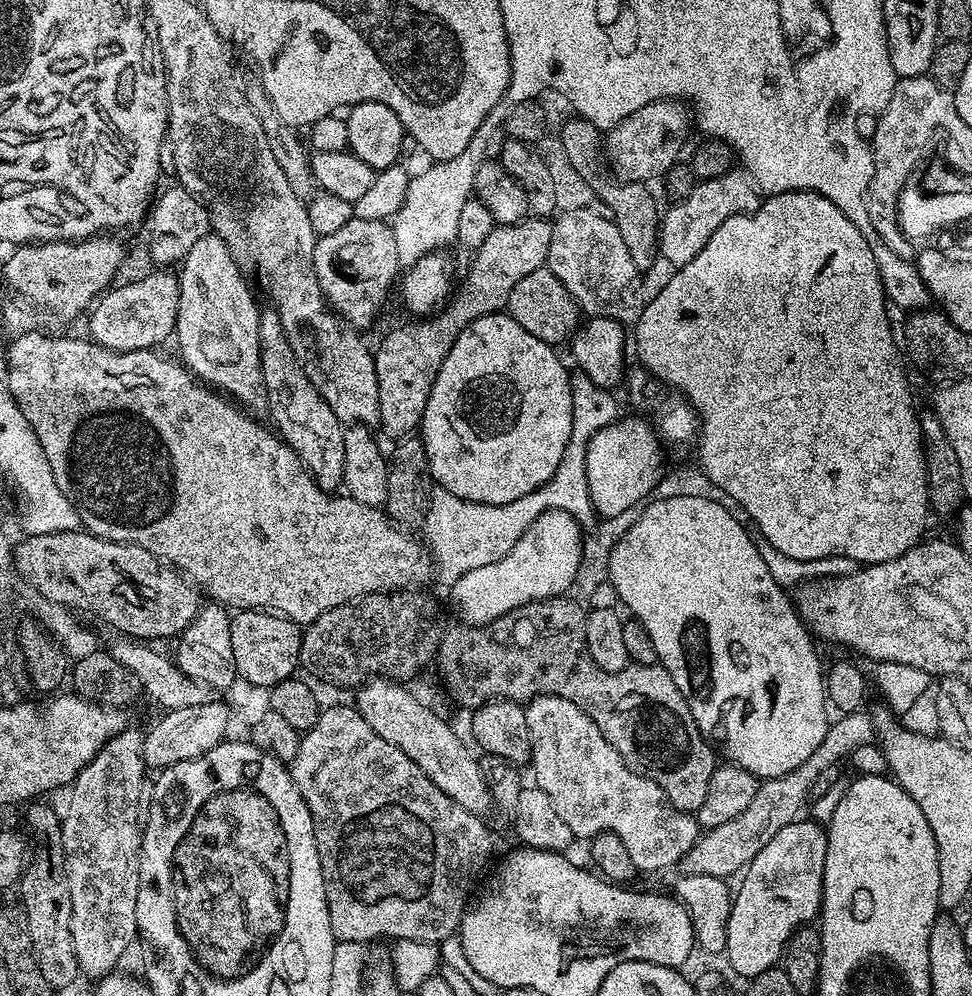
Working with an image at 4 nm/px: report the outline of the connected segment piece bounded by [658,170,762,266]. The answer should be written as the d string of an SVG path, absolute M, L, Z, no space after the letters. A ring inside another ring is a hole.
M731 170L709 180L701 180L684 200L677 200L671 205L669 212L663 213L658 233L658 252L672 263L679 266L690 262L710 242L710 234L726 222L726 218L737 216L739 212L753 212L762 203L761 193L750 179L747 171Z

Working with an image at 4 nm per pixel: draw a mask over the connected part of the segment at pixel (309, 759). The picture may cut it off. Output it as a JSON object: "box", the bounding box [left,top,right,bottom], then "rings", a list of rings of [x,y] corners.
{"box":[290,714,492,946],"rings":[[[328,714],[321,715],[321,718],[310,731],[303,733],[300,738],[300,745],[298,746],[298,754],[294,754],[294,758],[290,762],[290,771],[292,773],[292,780],[298,786],[298,790],[302,794],[302,798],[306,802],[306,806],[312,815],[314,822],[314,838],[318,846],[318,854],[320,855],[320,865],[322,866],[322,874],[324,875],[324,889],[326,890],[326,902],[330,910],[330,930],[335,934],[337,941],[340,942],[354,942],[360,945],[367,945],[367,940],[378,940],[382,936],[390,936],[391,941],[397,942],[399,940],[417,940],[418,942],[427,946],[436,946],[441,941],[447,939],[448,936],[457,935],[460,927],[460,919],[464,916],[466,909],[469,907],[470,899],[468,900],[468,891],[472,888],[472,880],[476,880],[480,876],[480,871],[488,864],[488,859],[492,856],[492,832],[484,825],[485,821],[479,816],[472,816],[470,810],[462,810],[462,806],[458,806],[458,802],[454,802],[454,798],[450,798],[446,794],[442,794],[442,790],[438,790],[438,786],[434,786],[430,782],[430,778],[426,778],[426,774],[422,774],[422,770],[418,770],[418,766],[414,762],[410,762],[410,758],[406,758],[406,754],[402,754],[402,750],[398,750],[398,746],[394,746],[390,742],[386,742],[386,738],[382,738],[373,728],[368,725],[366,718],[362,718],[358,714],[351,714],[352,716],[328,716]]]}

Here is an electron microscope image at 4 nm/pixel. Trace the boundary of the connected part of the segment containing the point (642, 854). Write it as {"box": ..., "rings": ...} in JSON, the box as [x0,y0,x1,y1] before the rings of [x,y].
{"box":[524,696,702,873],"rings":[[[536,696],[527,701],[524,713],[526,726],[530,726],[530,742],[532,743],[532,759],[530,769],[536,775],[535,787],[541,788],[554,802],[554,810],[558,810],[562,822],[570,826],[573,837],[591,841],[593,837],[604,832],[613,832],[621,838],[626,846],[634,866],[641,873],[660,872],[671,864],[679,865],[686,853],[696,845],[702,835],[700,823],[695,815],[672,807],[668,795],[650,778],[640,776],[606,742],[602,730],[574,702],[561,696]]]}

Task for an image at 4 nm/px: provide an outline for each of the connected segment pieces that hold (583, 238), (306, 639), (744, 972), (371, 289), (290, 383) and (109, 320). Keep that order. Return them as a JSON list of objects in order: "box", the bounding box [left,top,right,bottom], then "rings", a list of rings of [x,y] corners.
[{"box":[546,208,646,326],"rings":[[[568,208],[562,212],[552,226],[546,266],[568,288],[581,313],[605,316],[625,326],[635,325],[646,303],[645,277],[634,266],[634,258],[630,258],[630,250],[626,250],[626,242],[611,215],[592,208]]]},{"box":[300,590,446,689],"rings":[[[397,590],[394,592],[375,592],[361,596],[351,604],[343,604],[334,610],[326,610],[313,624],[303,629],[300,641],[300,658],[303,667],[309,668],[320,680],[328,684],[341,684],[351,689],[373,678],[408,682],[428,663],[437,659],[440,643],[444,640],[446,623],[440,613],[440,604],[428,590]]]},{"box":[724,818,828,980],"rings":[[[798,818],[774,834],[774,838],[752,859],[742,889],[734,894],[724,956],[731,968],[745,980],[775,967],[793,933],[819,915],[828,834],[820,822],[804,819]]]},{"box":[314,218,401,330],"rings":[[[353,218],[340,230],[319,237],[314,246],[314,270],[324,297],[332,311],[356,330],[365,330],[375,322],[380,307],[388,300],[388,291],[391,288],[393,291],[397,283],[401,268],[394,230],[391,223],[383,220]]]},{"box":[260,310,344,490],"rings":[[[264,310],[260,314],[260,365],[264,379],[266,412],[277,424],[278,434],[298,454],[312,479],[325,490],[336,490],[344,483],[344,429],[339,418],[318,394],[318,390],[306,378],[294,350],[282,330],[275,311]]]},{"box":[88,268,180,352],"rings":[[[160,268],[155,270],[144,278],[107,289],[95,301],[88,333],[95,343],[116,352],[133,352],[135,349],[153,349],[173,335],[180,301],[178,278],[175,273],[164,274]]]}]

